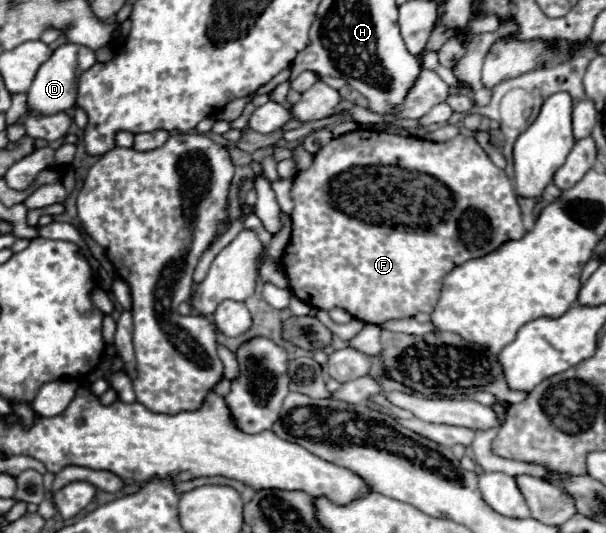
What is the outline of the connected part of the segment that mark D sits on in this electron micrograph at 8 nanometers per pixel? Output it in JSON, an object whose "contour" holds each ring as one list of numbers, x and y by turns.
{"contour":[[62,44,58,46,52,56,38,68,36,78,28,90,28,108,38,110,40,114,58,114,60,110,66,112,76,104,76,92,78,92,78,78,82,72,86,72,96,62,96,56,90,48,84,48,80,44]]}

